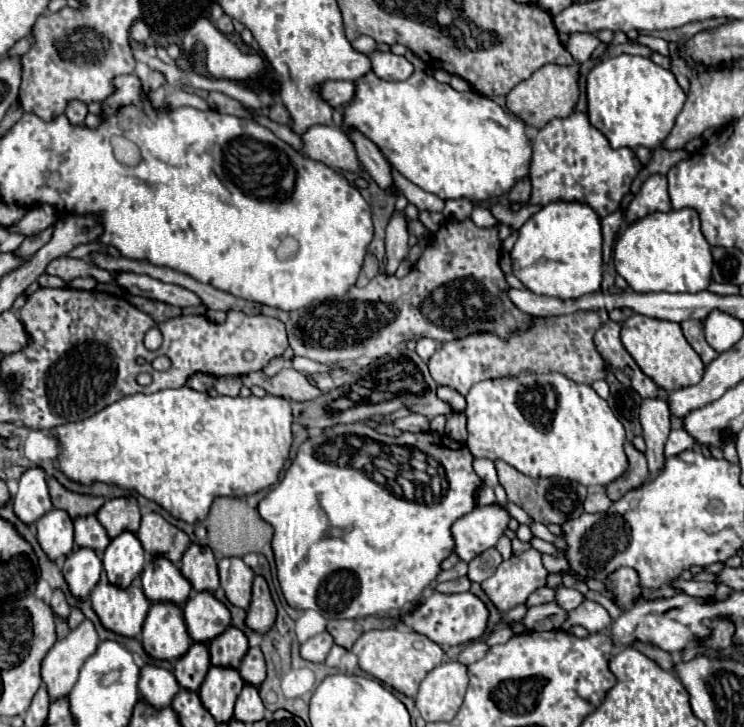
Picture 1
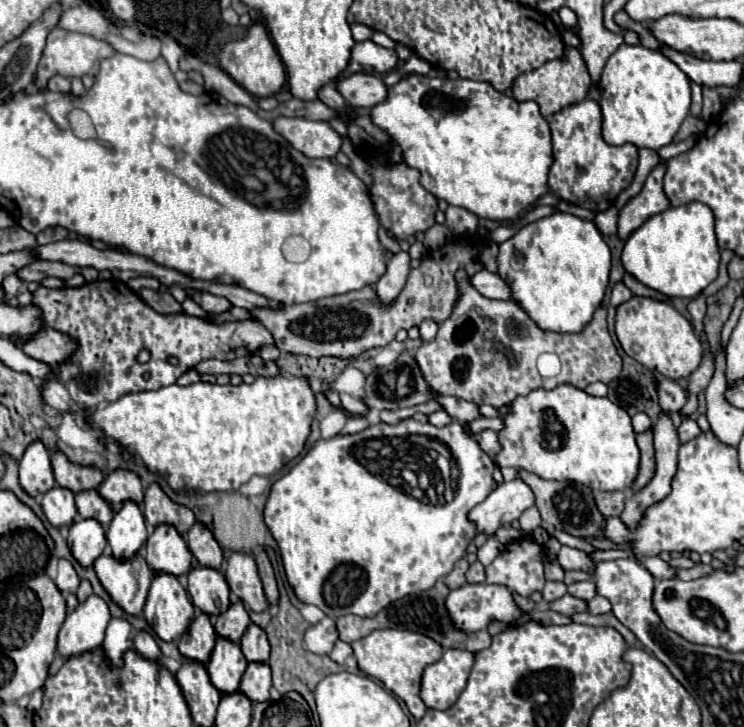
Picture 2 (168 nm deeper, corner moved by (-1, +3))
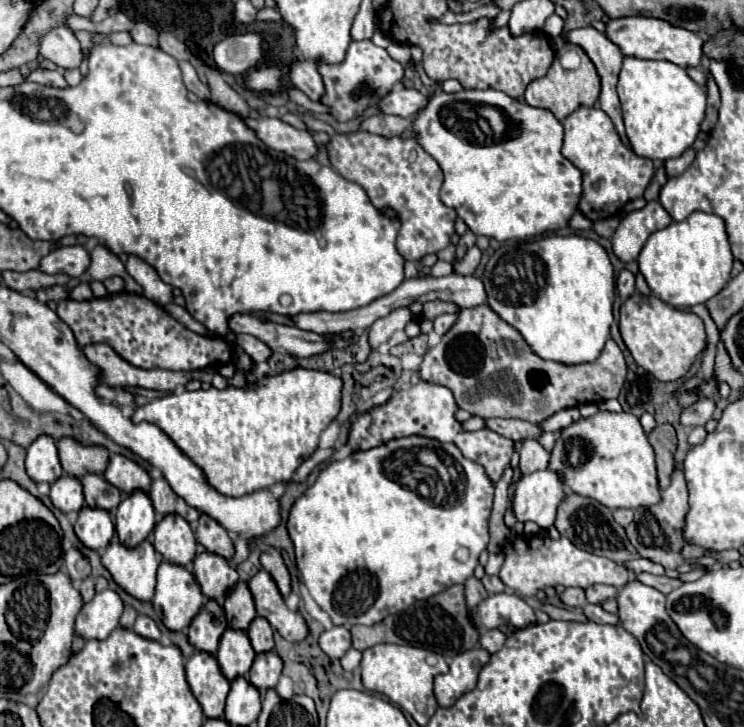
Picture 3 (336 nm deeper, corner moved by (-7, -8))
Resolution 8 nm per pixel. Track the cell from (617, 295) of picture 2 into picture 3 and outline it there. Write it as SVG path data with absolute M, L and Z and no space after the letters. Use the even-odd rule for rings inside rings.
M622 269L616 281L616 287L618 287L620 299L628 299L634 293L634 275L628 269Z

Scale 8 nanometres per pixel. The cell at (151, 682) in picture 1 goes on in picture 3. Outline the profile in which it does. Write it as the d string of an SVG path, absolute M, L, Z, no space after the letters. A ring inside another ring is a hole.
M138 615L136 623L134 623L134 631L148 639L160 639L160 629L154 623L154 619L150 619L148 615Z

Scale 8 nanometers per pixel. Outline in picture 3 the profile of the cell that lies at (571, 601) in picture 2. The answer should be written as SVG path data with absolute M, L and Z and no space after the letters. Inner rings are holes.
M586 605L584 607L584 615L594 621L594 623L610 623L610 625L616 625L620 619L618 615L612 615L608 611L604 611L600 605Z

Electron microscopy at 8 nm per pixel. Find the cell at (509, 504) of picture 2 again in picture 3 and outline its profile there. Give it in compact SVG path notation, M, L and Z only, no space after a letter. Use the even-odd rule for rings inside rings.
M546 469L524 475L514 497L516 519L522 523L534 521L542 529L548 529L554 525L556 509L564 501L564 495L568 495L568 489L564 487L562 475L556 475L556 471Z

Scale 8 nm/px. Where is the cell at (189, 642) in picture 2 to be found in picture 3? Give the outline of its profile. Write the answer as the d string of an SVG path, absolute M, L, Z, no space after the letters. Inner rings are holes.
M208 601L200 613L192 619L190 627L188 627L188 639L190 643L200 649L200 651L208 651L208 653L216 653L220 637L224 633L224 625L214 625L212 623L212 615L220 611L220 605L214 601Z

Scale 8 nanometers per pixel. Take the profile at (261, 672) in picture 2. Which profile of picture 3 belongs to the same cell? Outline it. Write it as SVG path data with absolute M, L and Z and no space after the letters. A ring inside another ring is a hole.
M272 649L272 651L256 655L256 659L252 663L252 669L248 673L248 681L252 685L256 685L260 691L266 691L270 687L276 687L276 683L280 679L280 673L282 673L282 659Z

